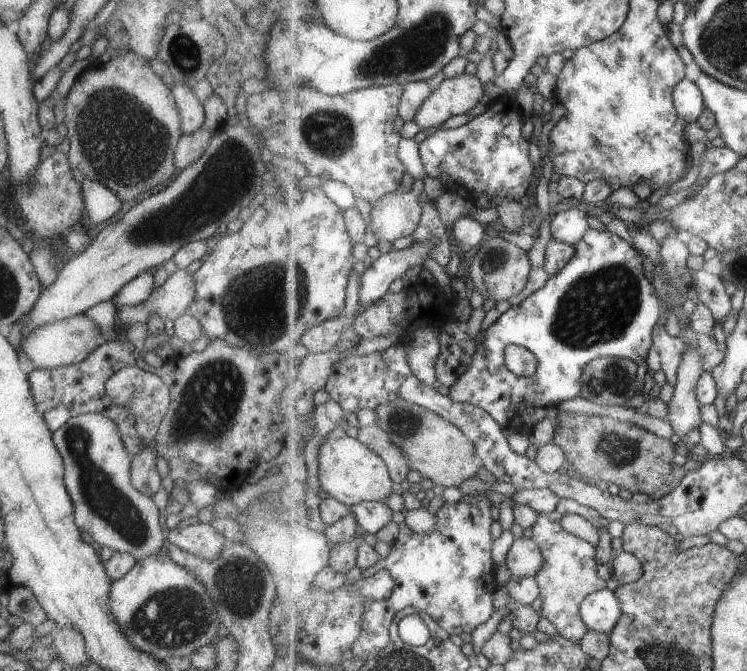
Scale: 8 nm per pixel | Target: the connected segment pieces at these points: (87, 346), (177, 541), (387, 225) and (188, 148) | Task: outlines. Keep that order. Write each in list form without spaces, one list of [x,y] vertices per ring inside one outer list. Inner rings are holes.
[[[86,315],[71,316],[37,328],[21,340],[20,354],[35,368],[54,368],[82,362],[102,343],[101,328]]]
[[[196,523],[184,527],[166,530],[166,541],[175,544],[179,549],[188,551],[197,557],[211,560],[215,559],[225,547],[225,537],[216,531],[210,523]]]
[[[415,185],[411,191],[401,188],[384,196],[372,208],[371,229],[376,238],[396,242],[402,236],[412,236],[422,222],[423,204],[418,200],[424,185]]]
[[[203,126],[197,131],[182,133],[174,151],[177,166],[185,169],[202,158],[212,137],[213,133]]]

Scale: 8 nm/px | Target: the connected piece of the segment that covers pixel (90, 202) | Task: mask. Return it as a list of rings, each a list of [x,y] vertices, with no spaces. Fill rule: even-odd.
[[[86,177],[81,187],[83,188],[86,225],[108,222],[109,218],[122,208],[123,200],[105,184]]]

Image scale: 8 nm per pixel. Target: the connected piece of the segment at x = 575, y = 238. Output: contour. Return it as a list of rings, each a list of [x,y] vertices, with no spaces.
[[[578,207],[560,212],[552,220],[553,237],[574,246],[577,246],[590,230],[590,216]]]

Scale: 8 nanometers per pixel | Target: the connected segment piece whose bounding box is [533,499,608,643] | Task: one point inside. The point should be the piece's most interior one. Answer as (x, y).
(570, 574)

